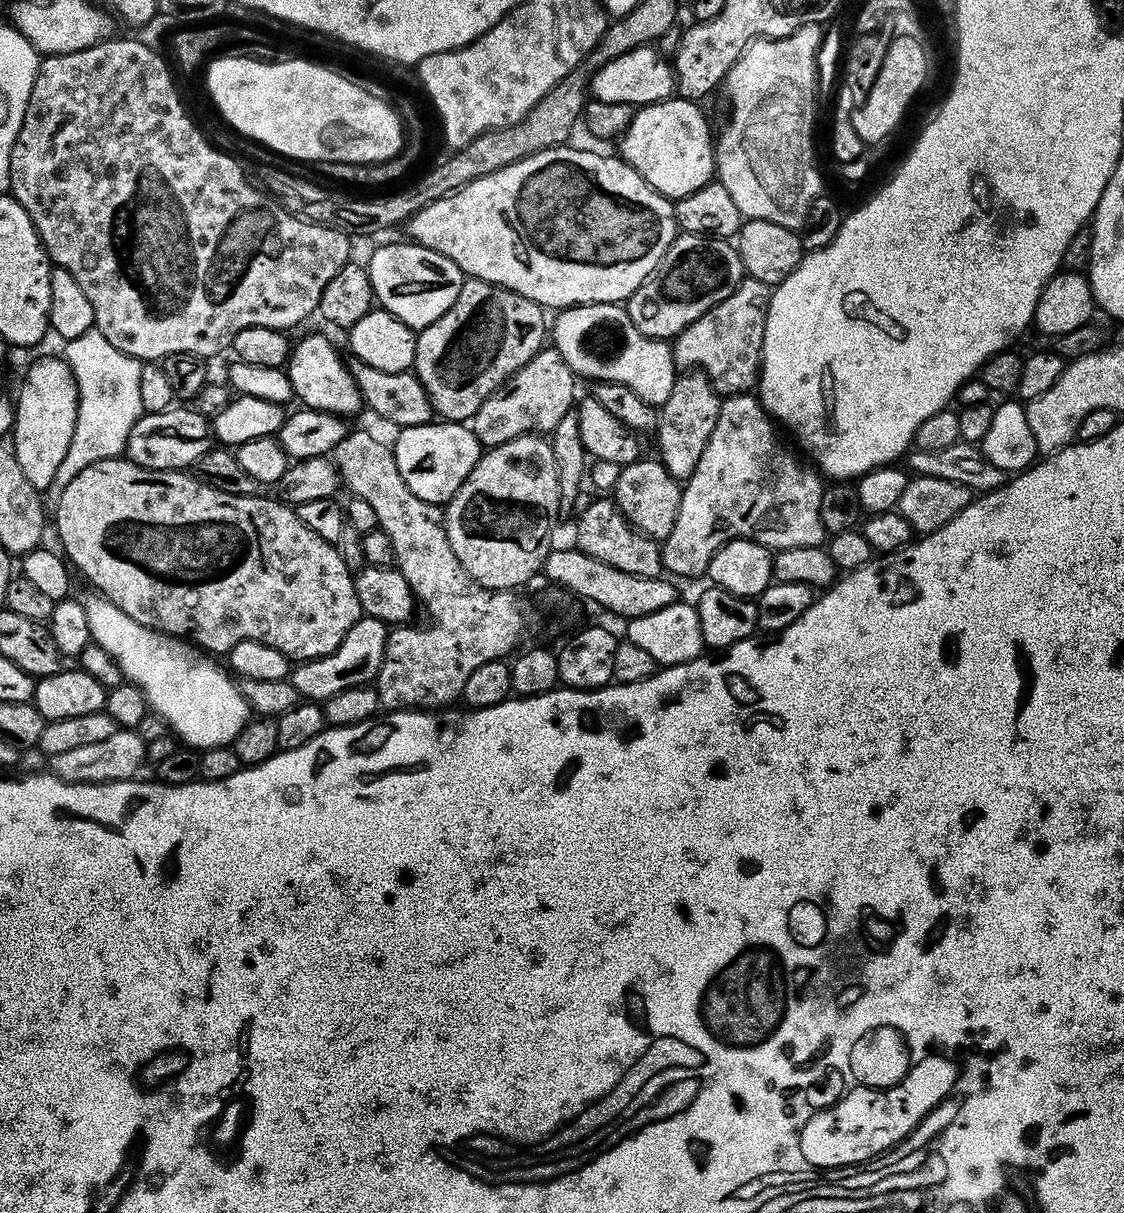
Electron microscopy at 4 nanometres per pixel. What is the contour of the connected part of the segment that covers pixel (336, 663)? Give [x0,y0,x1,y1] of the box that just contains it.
[290,615,389,702]

